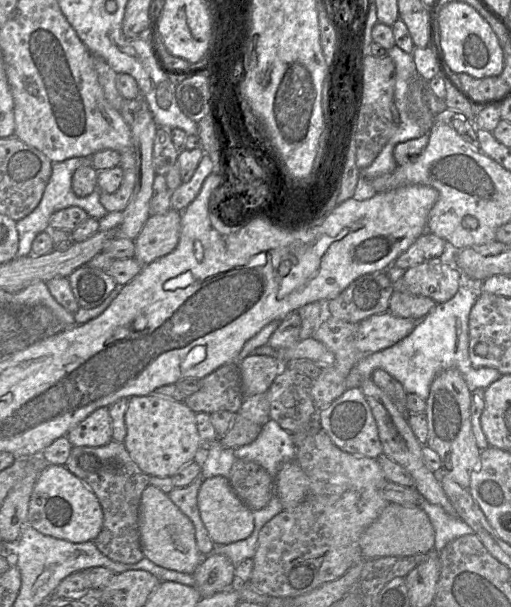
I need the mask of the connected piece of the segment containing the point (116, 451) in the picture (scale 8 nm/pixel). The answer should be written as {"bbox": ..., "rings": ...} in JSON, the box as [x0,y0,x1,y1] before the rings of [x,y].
{"bbox":[66,440,150,564],"rings":[[[111,440],[99,447],[72,447],[66,468],[79,477],[97,496],[103,510],[103,526],[94,539],[98,550],[112,561],[135,564],[145,556],[139,533],[140,501],[150,476],[141,471],[124,442]]]}

